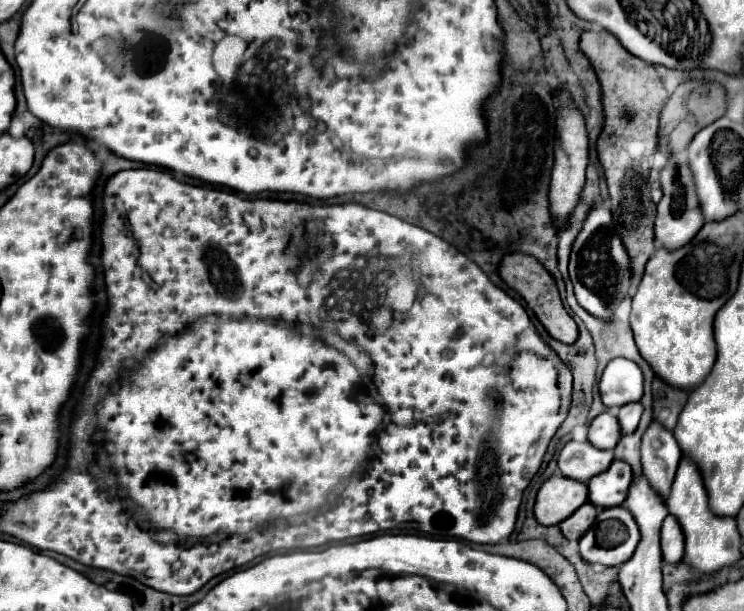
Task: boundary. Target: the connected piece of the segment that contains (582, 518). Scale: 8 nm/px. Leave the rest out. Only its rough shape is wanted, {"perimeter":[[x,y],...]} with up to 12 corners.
{"perimeter":[[585,502],[559,524],[567,540],[579,540],[595,522],[595,506]]}

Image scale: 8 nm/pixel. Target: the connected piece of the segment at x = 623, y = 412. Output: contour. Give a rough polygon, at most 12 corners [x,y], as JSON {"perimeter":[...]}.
{"perimeter":[[643,406],[619,408],[617,420],[623,436],[635,432]]}

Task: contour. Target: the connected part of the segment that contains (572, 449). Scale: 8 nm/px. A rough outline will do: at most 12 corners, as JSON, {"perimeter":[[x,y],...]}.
{"perimeter":[[567,442],[557,466],[565,478],[589,482],[613,462],[613,450]]}

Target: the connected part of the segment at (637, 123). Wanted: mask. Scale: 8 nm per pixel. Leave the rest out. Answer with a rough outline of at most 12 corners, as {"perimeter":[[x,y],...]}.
{"perimeter":[[605,30],[579,50],[601,84],[595,146],[639,278],[657,250],[649,160],[667,90]]}

